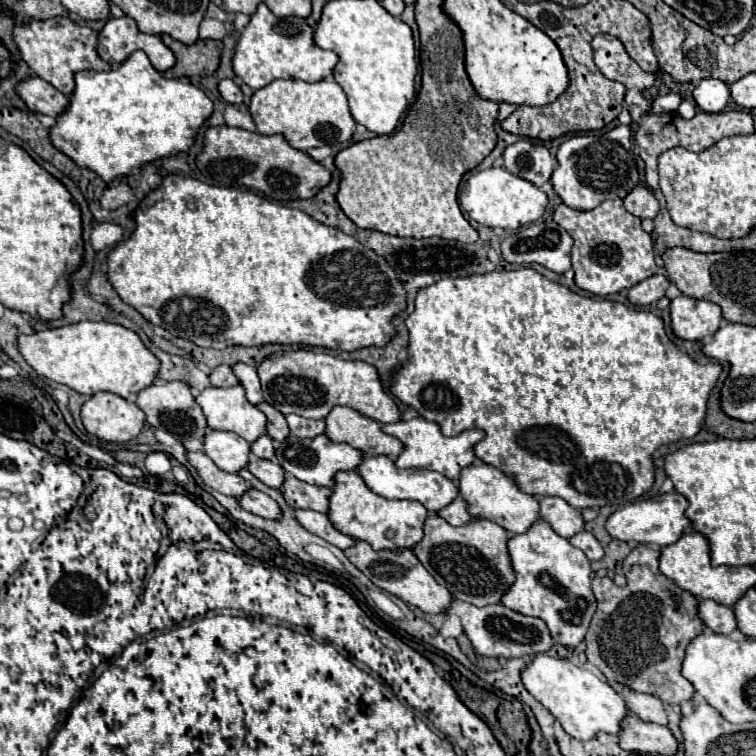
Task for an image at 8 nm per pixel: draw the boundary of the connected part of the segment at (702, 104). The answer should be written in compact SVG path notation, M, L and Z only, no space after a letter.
M718 78L700 80L700 84L692 92L694 102L704 112L722 112L730 102L730 88L726 82Z

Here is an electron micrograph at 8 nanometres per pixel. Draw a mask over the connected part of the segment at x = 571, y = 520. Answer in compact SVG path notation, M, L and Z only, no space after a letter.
M544 496L540 498L540 516L552 528L562 536L562 538L572 538L580 530L584 530L584 518L582 510L566 504L566 500L558 496Z

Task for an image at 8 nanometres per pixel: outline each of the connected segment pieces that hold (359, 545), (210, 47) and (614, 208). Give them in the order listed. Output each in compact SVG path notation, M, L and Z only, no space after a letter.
M356 540L356 544L346 550L346 556L378 588L388 590L390 594L402 598L406 604L418 606L426 614L440 614L440 612L446 612L446 608L450 608L452 594L448 592L448 588L442 588L430 576L430 572L426 572L426 568L422 568L422 564L418 564L418 558L414 556L412 550L402 550L402 554L396 554L396 552L390 552L390 550L374 550L370 544L366 544L362 540Z
M162 34L160 38L176 56L176 66L164 72L166 78L212 76L218 70L222 42L218 42L218 40L198 40L192 46L188 46L188 44L174 40L168 34Z
M604 200L594 210L578 212L560 204L554 210L554 222L574 238L572 246L572 268L576 272L576 284L596 296L608 296L620 290L628 290L640 280L654 276L658 266L654 262L652 236L642 230L638 216L626 212L622 200Z

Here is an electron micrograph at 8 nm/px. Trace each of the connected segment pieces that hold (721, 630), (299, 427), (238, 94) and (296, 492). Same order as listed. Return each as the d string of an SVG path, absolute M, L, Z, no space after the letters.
M700 600L698 612L704 624L716 634L732 634L738 628L734 610L724 604L718 604L714 600Z
M288 414L286 416L290 432L298 438L314 438L326 432L326 422L324 420L306 420L298 414Z
M220 80L218 82L218 90L222 94L222 98L228 102L228 104L242 104L244 100L244 94L240 90L240 86L234 82L234 80Z
M286 476L286 482L282 484L282 494L284 500L294 508L304 508L304 510L316 510L326 514L330 508L330 488L322 486L312 486L302 480L296 480L294 476Z

